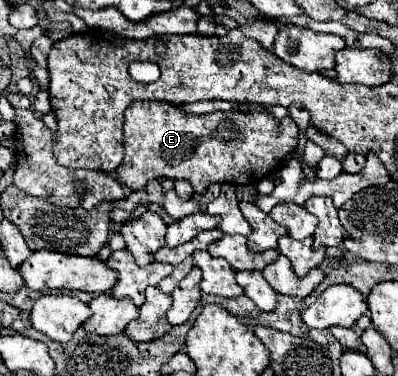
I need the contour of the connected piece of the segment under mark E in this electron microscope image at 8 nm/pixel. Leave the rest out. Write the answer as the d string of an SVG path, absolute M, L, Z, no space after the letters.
M138 101L134 105L130 105L126 109L126 119L124 119L124 159L120 163L120 167L116 169L116 177L118 181L128 187L130 191L136 191L136 189L142 189L148 181L152 179L162 179L162 177L168 177L168 179L186 179L194 193L204 193L208 185L212 183L232 183L232 185L256 185L260 179L264 179L266 175L270 175L272 171L280 171L284 167L284 163L288 161L290 153L298 147L298 125L294 123L294 119L288 115L284 117L282 121L274 119L268 111L262 111L262 113L242 113L242 111L214 111L214 113L204 113L204 115L190 115L186 113L182 107L178 105L168 105L166 101Z

